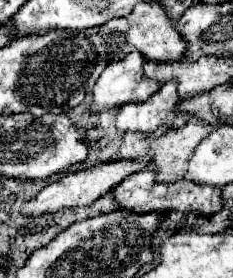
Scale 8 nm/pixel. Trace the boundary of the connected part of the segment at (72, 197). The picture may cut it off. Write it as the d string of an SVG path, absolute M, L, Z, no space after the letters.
M112 161L112 163L102 163L98 167L92 167L92 169L86 169L86 171L78 171L78 173L70 173L66 177L62 177L60 181L54 181L50 185L46 185L38 197L26 201L22 205L22 215L30 215L30 217L38 217L42 213L58 213L62 209L68 209L68 207L86 207L90 203L94 203L98 197L106 195L114 185L118 185L124 177L128 177L130 173L136 173L136 171L142 171L144 169L144 163L138 163L138 161Z

